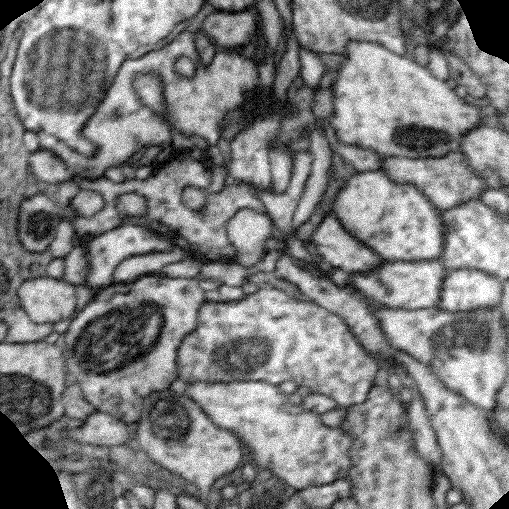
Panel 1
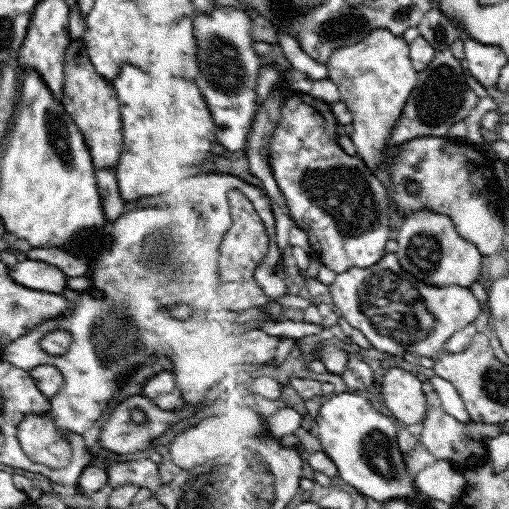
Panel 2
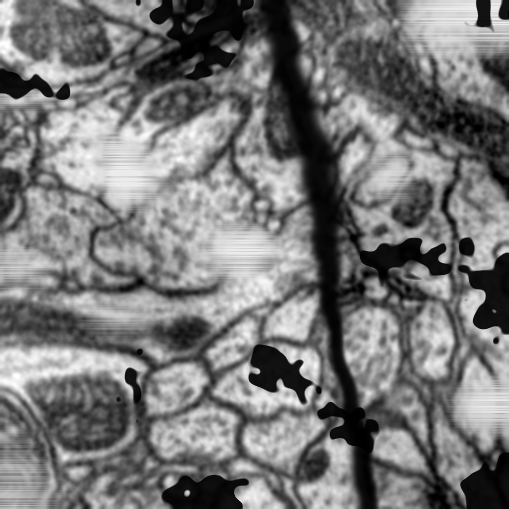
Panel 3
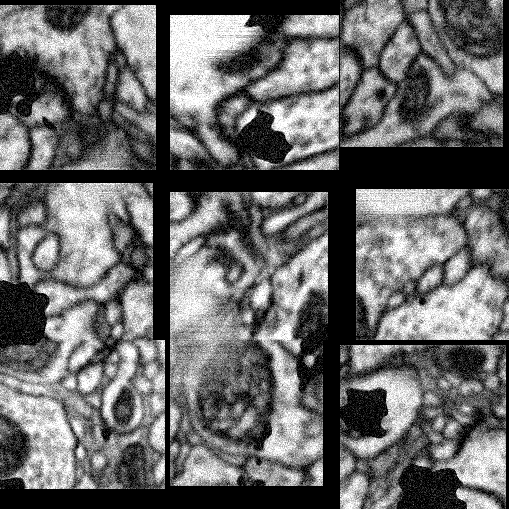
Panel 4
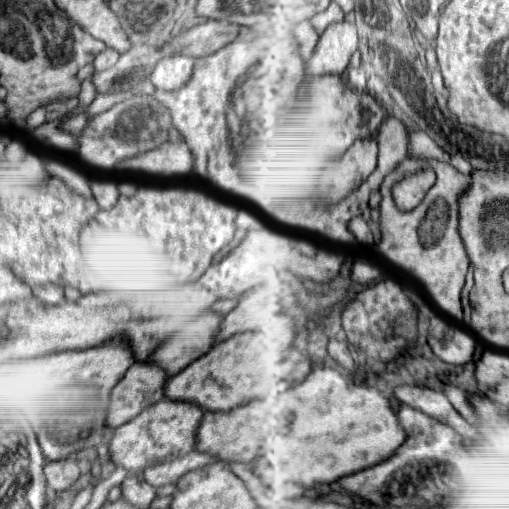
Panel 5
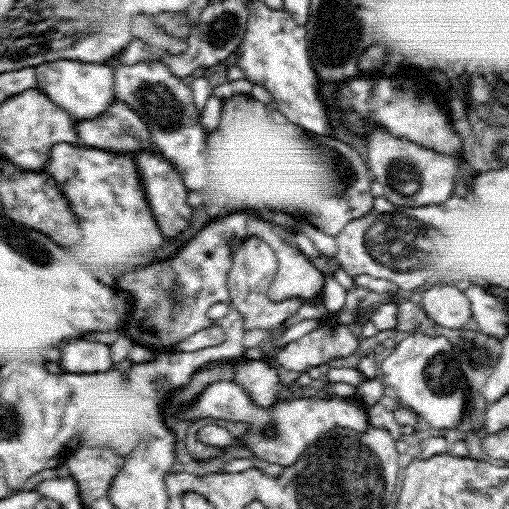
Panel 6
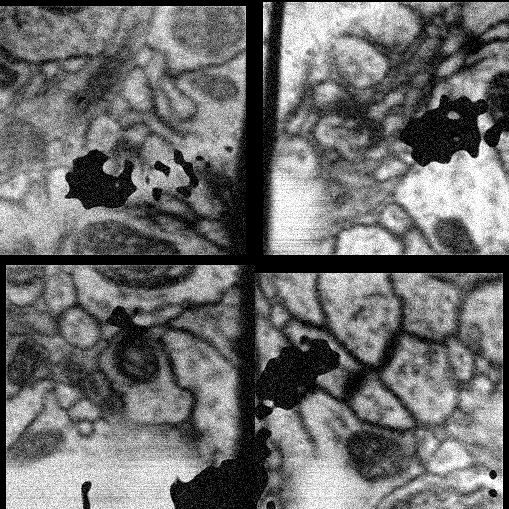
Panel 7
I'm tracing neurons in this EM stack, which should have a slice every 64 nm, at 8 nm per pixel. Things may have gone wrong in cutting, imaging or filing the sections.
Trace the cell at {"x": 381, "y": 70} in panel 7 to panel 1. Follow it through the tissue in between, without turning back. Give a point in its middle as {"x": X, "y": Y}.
{"x": 228, "y": 29}

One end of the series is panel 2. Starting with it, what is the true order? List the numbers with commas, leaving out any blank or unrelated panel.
2, 6, 4, 1, 7, 5, 3

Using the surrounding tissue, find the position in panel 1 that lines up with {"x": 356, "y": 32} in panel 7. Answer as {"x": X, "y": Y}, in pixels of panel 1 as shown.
{"x": 212, "y": 8}

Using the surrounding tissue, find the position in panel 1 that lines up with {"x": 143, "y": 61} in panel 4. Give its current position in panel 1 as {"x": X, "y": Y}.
{"x": 361, "y": 101}

